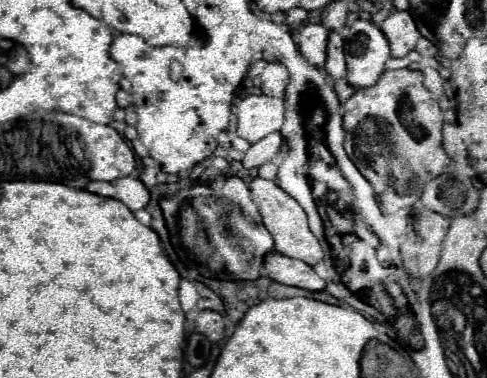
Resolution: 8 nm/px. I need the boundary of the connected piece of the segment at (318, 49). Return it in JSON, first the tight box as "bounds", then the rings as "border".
{"bounds":[298,24,328,66],"border":[[[306,24],[298,32],[298,52],[300,56],[314,66],[322,66],[326,60],[326,38],[328,28],[324,24]]]}

